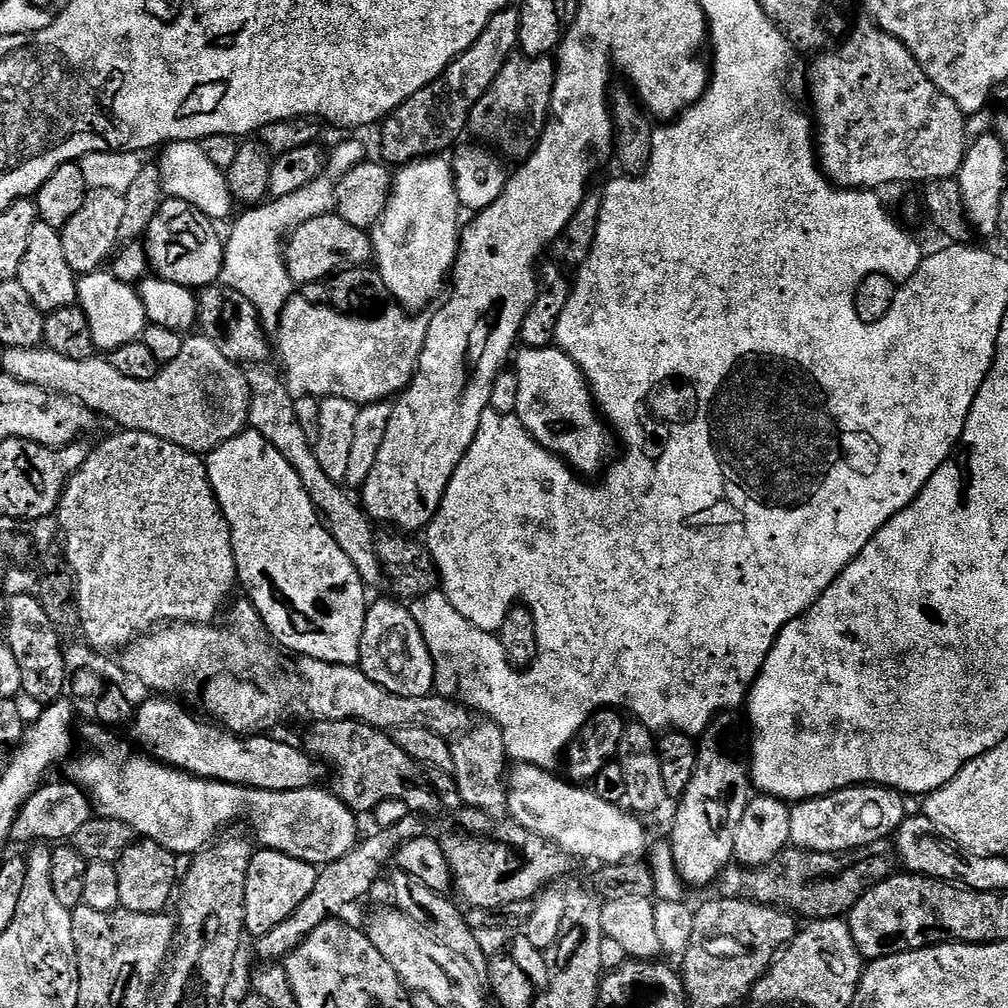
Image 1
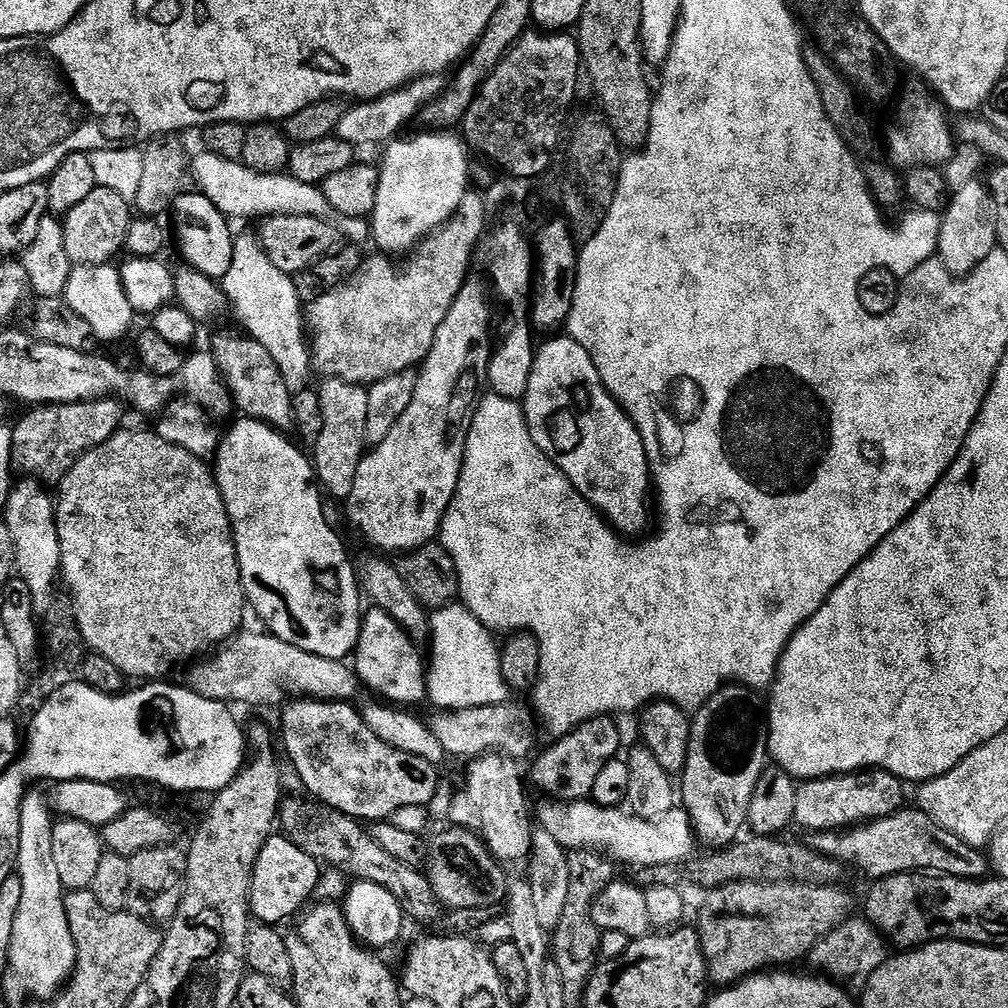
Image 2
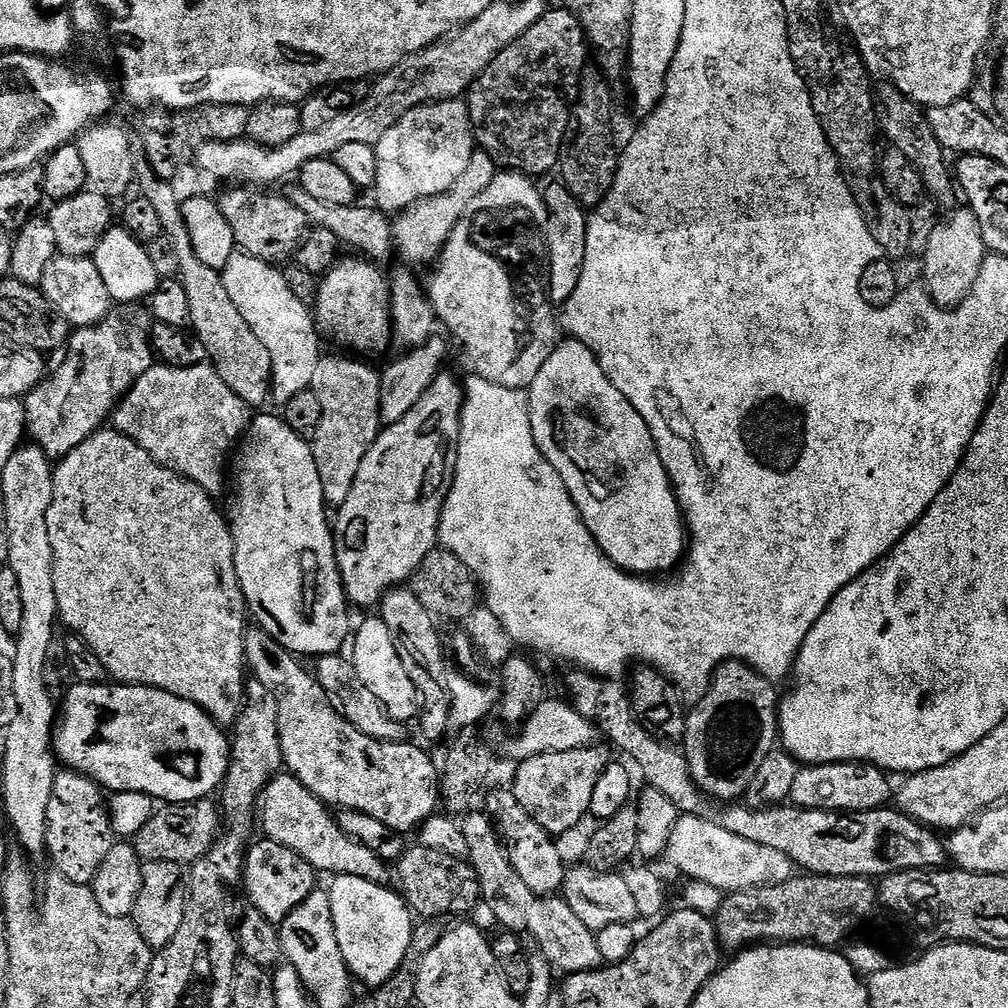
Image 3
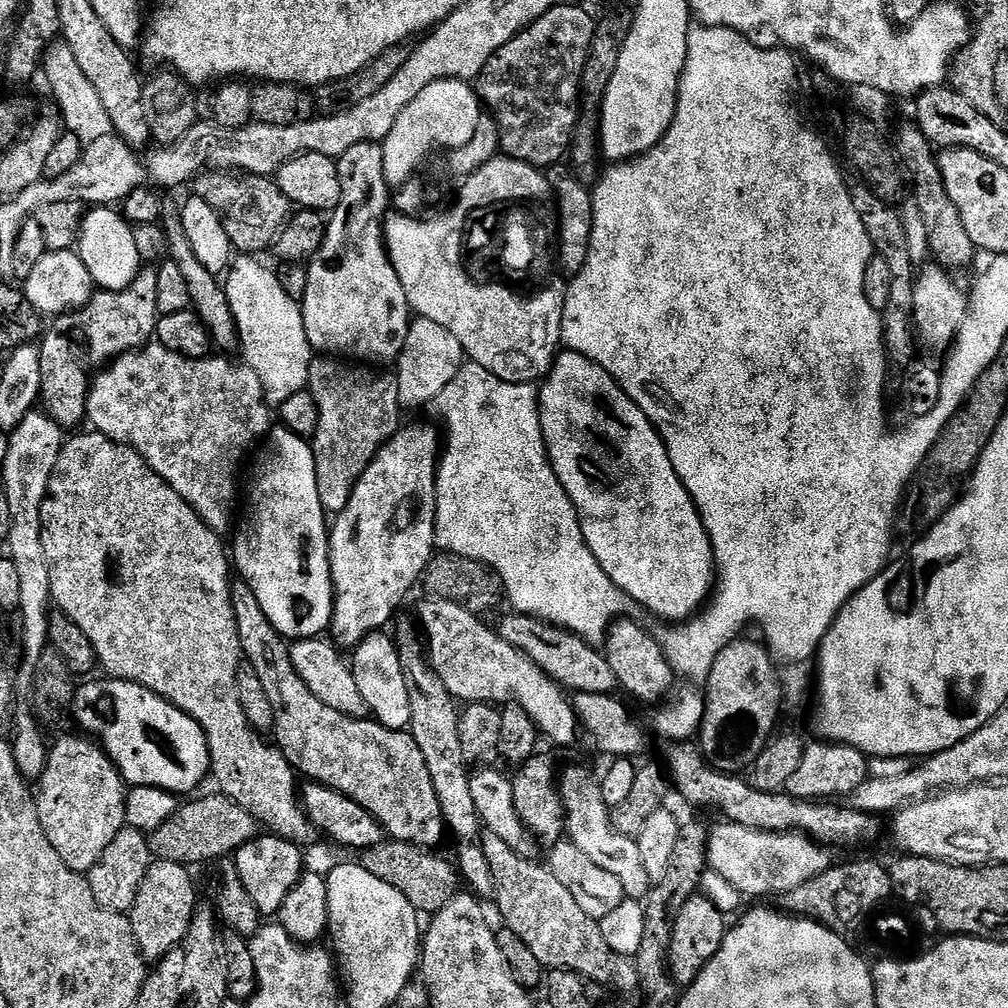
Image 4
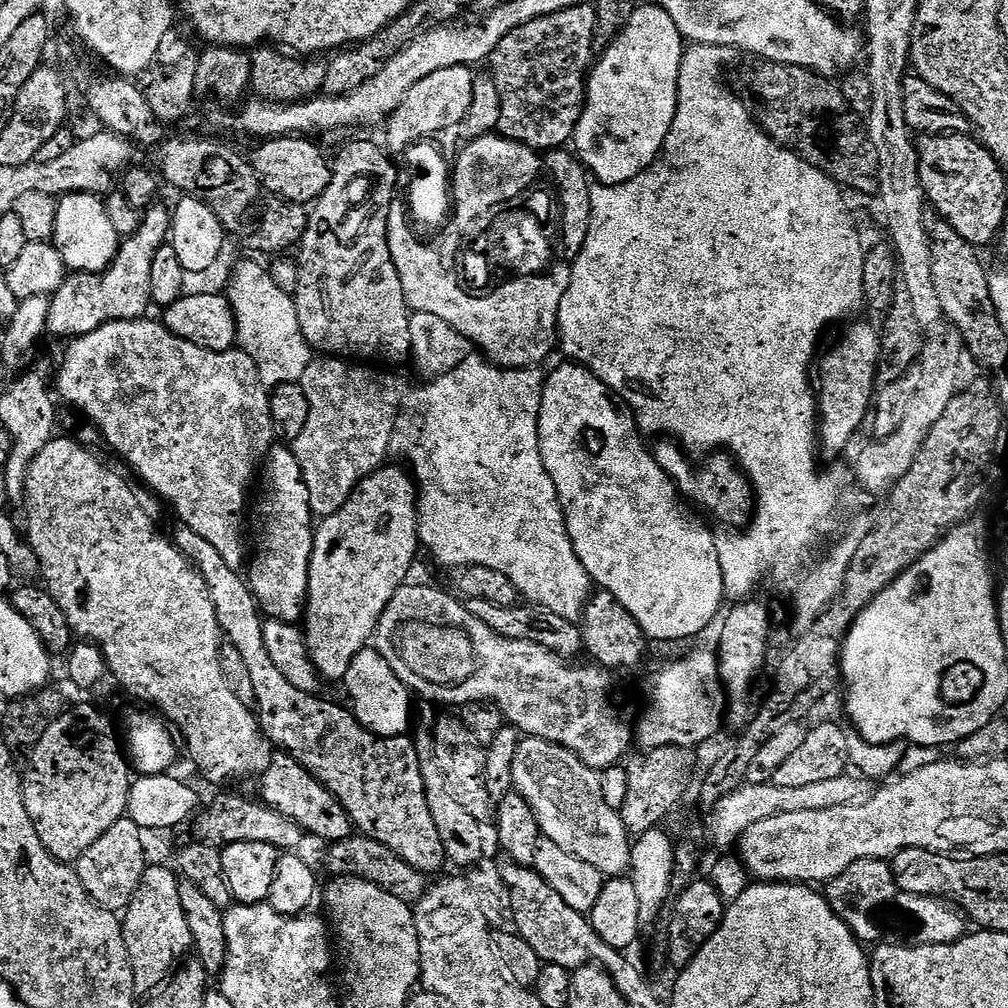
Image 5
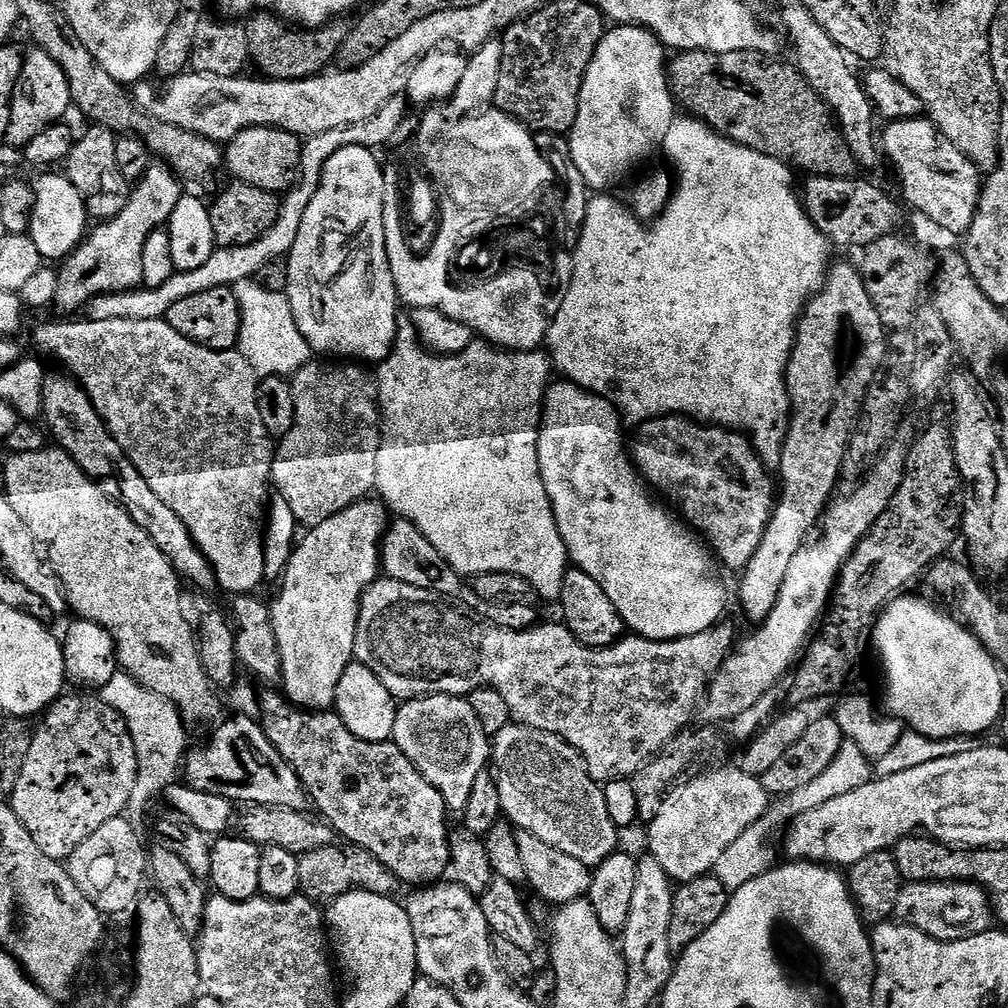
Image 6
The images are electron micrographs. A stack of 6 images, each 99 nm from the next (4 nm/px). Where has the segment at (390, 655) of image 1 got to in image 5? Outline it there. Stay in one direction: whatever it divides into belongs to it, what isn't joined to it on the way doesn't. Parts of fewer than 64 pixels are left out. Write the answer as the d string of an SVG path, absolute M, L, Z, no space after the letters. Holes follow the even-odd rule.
M365 646L358 653L354 662L350 662L350 670L346 670L342 684L343 687L348 687L348 696L352 699L350 711L362 727L367 728L375 736L403 736L409 731L408 715L412 712L412 700L408 697L410 689L401 682L400 673L390 666L390 662L386 662L386 658L382 658L382 654L376 652L375 647Z

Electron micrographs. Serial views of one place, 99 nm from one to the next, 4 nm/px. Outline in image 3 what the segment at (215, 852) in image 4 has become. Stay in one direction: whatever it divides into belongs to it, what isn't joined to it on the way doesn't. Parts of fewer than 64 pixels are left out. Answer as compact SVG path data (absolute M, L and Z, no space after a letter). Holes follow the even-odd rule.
M205 798L181 804L157 807L144 827L134 837L134 847L141 861L174 862L191 866L203 858L222 835L222 809L215 799Z

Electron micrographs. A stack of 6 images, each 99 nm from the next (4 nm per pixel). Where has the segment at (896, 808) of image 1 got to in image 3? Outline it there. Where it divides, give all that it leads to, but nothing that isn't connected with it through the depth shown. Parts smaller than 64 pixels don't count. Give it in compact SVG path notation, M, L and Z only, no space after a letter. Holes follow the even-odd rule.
M838 762L837 764L814 764L801 767L798 778L794 778L794 786L790 786L788 800L795 807L814 810L821 808L827 812L869 812L875 808L885 807L893 799L894 784L890 781L889 773L883 768L863 762Z

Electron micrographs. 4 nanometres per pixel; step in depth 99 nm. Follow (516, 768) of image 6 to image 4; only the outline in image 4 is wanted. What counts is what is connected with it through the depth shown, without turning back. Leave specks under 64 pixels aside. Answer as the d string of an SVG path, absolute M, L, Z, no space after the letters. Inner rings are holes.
M568 768L558 780L558 795L564 805L564 826L567 839L586 856L590 862L602 866L618 882L622 882L622 890L629 900L643 901L650 887L650 877L642 862L642 854L638 854L635 839L624 836L612 825L610 809L604 805L600 781L591 776L584 768Z

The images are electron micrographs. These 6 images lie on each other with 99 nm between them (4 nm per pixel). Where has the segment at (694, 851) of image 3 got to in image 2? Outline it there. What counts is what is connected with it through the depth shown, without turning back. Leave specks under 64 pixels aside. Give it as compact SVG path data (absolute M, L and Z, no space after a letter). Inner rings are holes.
M595 802L544 803L548 804L544 804L540 808L540 820L538 816L539 827L543 829L543 831L550 833L562 847L566 850L599 850L601 853L615 858L621 865L623 865L622 863L641 864L644 868L656 868L659 864L682 863L681 865L683 865L685 861L693 855L691 852L696 848L696 841L698 844L698 836L694 831L692 820L687 812L683 810L677 810L670 814L666 814L661 820L644 820L639 814L632 813L631 816L630 813L624 812L625 809L623 807L604 808L601 804Z

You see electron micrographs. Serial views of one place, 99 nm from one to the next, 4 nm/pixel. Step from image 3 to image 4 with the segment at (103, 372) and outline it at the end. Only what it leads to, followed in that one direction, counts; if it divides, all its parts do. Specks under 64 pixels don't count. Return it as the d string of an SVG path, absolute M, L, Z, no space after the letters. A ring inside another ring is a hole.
M141 270L128 288L124 288L120 292L93 291L92 297L86 304L55 317L49 323L52 324L49 328L47 325L38 344L40 369L42 370L39 403L42 405L43 411L48 413L48 417L65 430L71 430L75 424L83 425L86 420L90 373L105 367L116 357L123 356L125 352L135 352L136 349L149 343L156 335L157 315L156 273L152 270Z

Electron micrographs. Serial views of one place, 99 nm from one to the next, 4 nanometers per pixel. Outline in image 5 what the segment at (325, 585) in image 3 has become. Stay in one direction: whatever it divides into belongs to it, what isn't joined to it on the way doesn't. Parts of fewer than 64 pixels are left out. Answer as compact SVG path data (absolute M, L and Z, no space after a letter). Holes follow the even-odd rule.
M273 447L267 453L267 464L268 489L264 492L264 505L260 508L260 545L252 560L250 587L265 617L296 622L303 617L308 599L314 513L295 451L291 447Z

